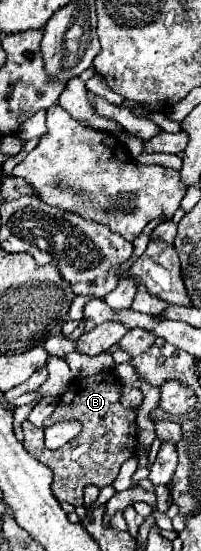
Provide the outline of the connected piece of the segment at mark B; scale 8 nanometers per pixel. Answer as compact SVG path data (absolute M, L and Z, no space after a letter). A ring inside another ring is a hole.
M104 370L96 376L88 376L88 378L76 378L69 386L67 390L60 398L54 414L44 422L42 428L36 428L32 426L30 422L22 422L22 430L24 430L24 448L36 458L40 460L42 464L46 464L52 472L54 472L54 496L58 502L68 502L72 506L82 506L84 500L82 500L82 492L88 484L96 484L98 488L102 486L108 486L114 482L120 466L134 456L134 450L136 450L136 412L134 410L128 410L128 408L122 408L122 404L118 402L118 392L120 384L118 380L114 378L114 372L112 370ZM77 420L82 424L82 432L78 434L78 438L70 440L68 444L64 444L62 448L58 450L48 450L44 446L44 428L46 426L52 426L54 422Z

